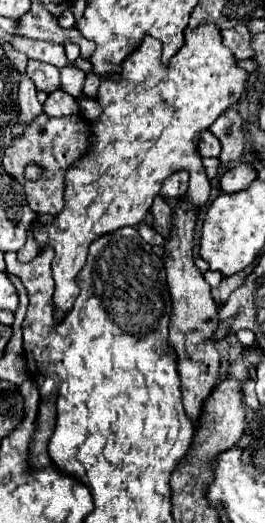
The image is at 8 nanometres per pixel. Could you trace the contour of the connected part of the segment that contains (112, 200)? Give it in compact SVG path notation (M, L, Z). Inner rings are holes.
M187 26L185 44L169 60L167 70L157 70L159 60L161 60L161 42L147 36L141 42L141 46L137 46L135 52L125 58L119 82L105 82L99 86L97 102L103 108L103 116L99 118L99 122L91 126L91 130L95 132L95 146L91 146L89 154L67 170L63 212L55 218L53 224L35 222L35 240L39 242L39 246L43 248L51 244L55 248L55 258L51 266L55 280L53 300L57 306L57 318L61 318L79 296L75 276L85 266L89 244L107 232L115 232L123 226L141 224L145 220L145 212L153 204L155 194L159 194L165 178L169 178L177 170L187 170L191 174L187 202L193 204L195 210L201 210L209 200L211 192L209 178L205 174L201 156L197 150L193 150L193 146L199 140L199 134L207 130L229 106L233 106L241 98L249 74L247 70L237 66L237 60L231 54L231 50L223 46L219 26L197 26L195 30L189 30Z

